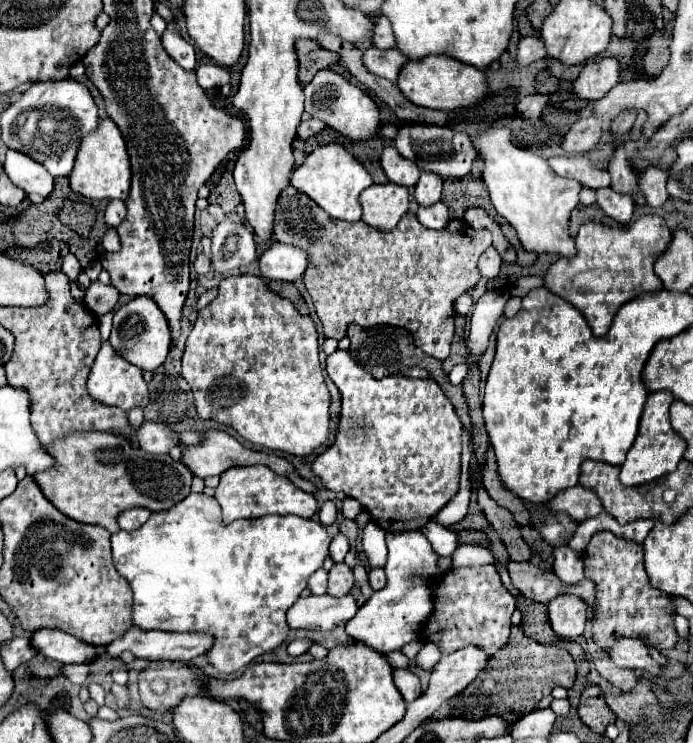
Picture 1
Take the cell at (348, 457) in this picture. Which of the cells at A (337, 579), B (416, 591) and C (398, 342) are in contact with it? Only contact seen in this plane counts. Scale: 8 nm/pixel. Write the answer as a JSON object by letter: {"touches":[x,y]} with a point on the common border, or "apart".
{"A":"apart","B":{"touches":[403,531]},"C":{"touches":[367,370]}}

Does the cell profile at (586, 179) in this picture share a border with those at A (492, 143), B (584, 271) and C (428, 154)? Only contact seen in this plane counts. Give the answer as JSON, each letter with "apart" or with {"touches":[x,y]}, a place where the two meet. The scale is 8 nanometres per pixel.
{"A":{"touches":[562,176]},"B":"apart","C":"apart"}

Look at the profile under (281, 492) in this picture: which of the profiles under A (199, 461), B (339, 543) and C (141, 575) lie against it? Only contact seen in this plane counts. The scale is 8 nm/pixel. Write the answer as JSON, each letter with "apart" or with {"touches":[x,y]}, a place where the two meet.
{"A":{"touches":[255,464]},"B":"apart","C":{"touches":[255,517]}}

